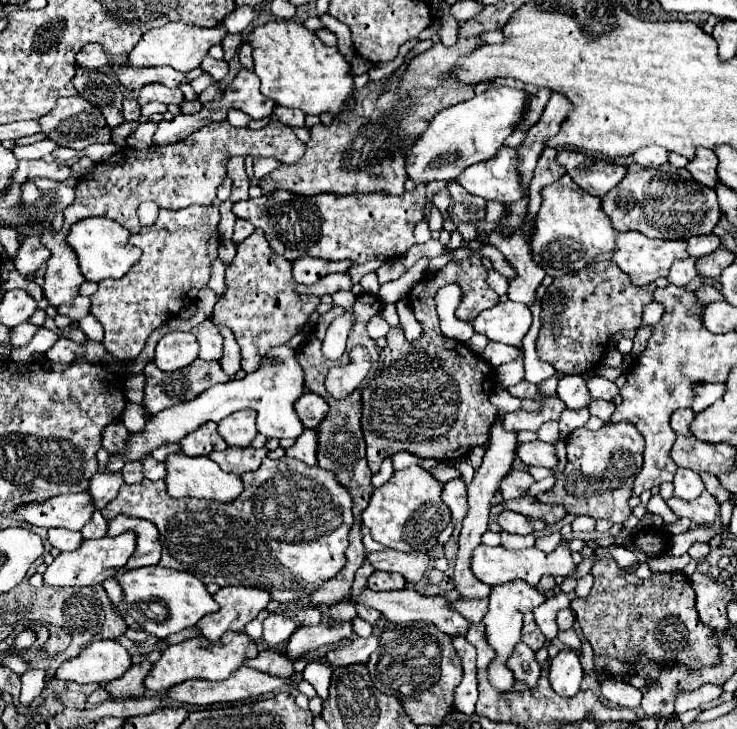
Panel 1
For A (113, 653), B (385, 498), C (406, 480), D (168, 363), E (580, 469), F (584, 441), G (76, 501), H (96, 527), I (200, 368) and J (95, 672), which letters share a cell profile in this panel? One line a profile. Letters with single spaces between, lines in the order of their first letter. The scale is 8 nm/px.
A J
B C
D
E F
G
H
I

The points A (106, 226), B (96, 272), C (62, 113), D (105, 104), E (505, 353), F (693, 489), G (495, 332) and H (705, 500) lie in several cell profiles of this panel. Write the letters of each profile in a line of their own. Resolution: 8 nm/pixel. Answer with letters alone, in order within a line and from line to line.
A B
C
D
E
F
G
H

